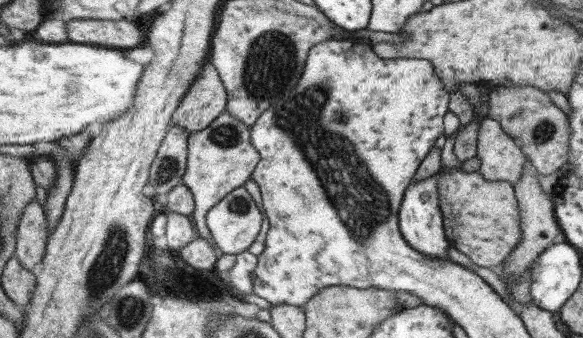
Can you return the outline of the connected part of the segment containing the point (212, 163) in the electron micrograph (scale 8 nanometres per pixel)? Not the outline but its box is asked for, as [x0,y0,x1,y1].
[182,111,258,259]

